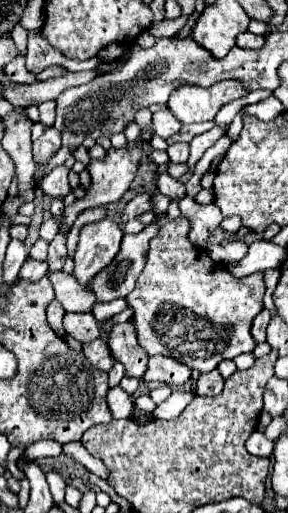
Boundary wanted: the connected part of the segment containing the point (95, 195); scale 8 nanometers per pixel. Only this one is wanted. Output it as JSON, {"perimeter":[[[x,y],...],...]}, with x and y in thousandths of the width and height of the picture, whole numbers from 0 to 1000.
{"perimeter":[[[493,251],[486,255],[486,275],[479,279],[444,279],[431,290],[375,290],[368,294],[368,306],[361,310],[333,310],[333,314],[313,314],[306,322],[306,337],[313,337],[313,361],[292,368],[299,380],[285,388],[264,388],[250,400],[222,404],[215,411],[215,431],[208,431],[208,450],[215,454],[236,454],[264,431],[264,423],[299,411],[299,407],[319,407],[319,404],[347,404],[347,400],[375,400],[375,396],[396,396],[410,392],[451,365],[451,357],[465,353],[472,345],[472,329],[479,329],[479,318],[486,318],[486,306],[493,306],[493,283],[507,275],[521,275],[521,267],[535,263],[528,251]]]}

